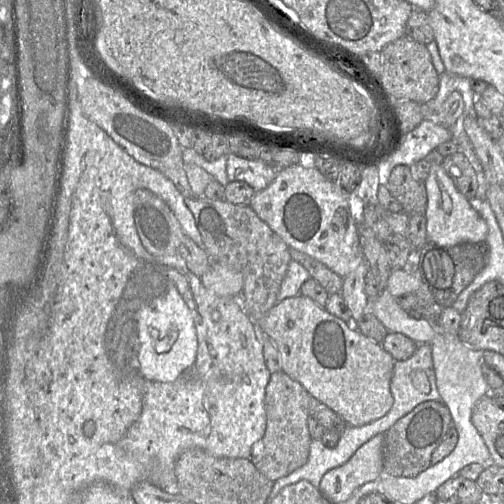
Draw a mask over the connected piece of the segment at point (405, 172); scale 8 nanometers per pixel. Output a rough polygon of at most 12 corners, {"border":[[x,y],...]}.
{"border":[[396,165],[387,188],[408,215],[425,214],[425,181]]}

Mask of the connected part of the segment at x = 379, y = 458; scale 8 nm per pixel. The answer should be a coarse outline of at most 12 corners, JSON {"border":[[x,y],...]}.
{"border":[[384,434],[326,472],[319,491],[347,501],[383,475]]}

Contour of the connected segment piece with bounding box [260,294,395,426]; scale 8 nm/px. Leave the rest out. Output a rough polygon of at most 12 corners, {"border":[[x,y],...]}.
{"border":[[299,294],[260,331],[349,426],[393,405],[381,343]]}

